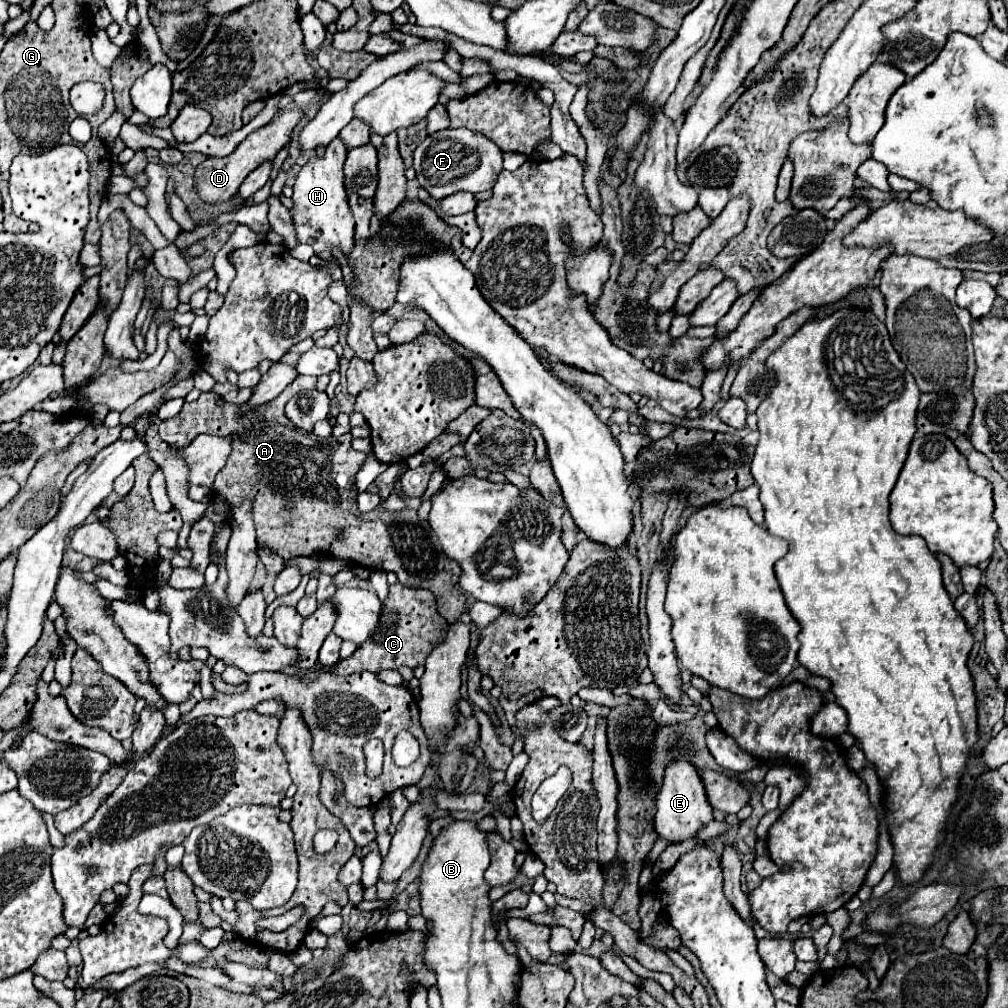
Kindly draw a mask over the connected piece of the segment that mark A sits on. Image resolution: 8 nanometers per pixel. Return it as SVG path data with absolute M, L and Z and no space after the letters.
M298 376L278 398L272 402L266 402L262 406L256 406L254 410L248 410L240 414L240 404L222 402L222 396L214 392L202 392L198 400L184 402L182 410L162 420L160 424L160 438L168 442L170 446L186 446L192 442L198 434L214 434L222 438L242 438L242 442L234 442L234 450L230 452L230 458L226 460L226 466L216 474L214 480L214 494L222 498L228 506L238 506L242 498L254 498L254 526L256 526L256 544L266 546L274 550L282 560L290 560L294 556L332 556L336 560L346 560L352 564L360 564L364 568L384 570L384 572L396 572L398 582L410 588L426 588L430 590L438 600L440 614L450 622L458 622L460 616L466 610L466 596L460 592L458 578L460 578L460 566L458 562L450 562L446 554L442 554L442 548L438 544L438 538L434 536L428 522L422 522L416 514L416 510L400 510L400 512L384 512L384 504L380 504L370 514L360 514L356 508L356 484L354 476L358 468L364 464L368 454L354 452L350 446L350 434L344 434L340 438L318 438L314 434L298 430L284 414L286 402L306 388L316 388L314 376Z

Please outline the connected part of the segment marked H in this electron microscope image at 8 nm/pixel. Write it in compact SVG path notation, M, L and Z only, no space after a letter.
M334 138L330 146L326 146L326 154L322 158L310 158L308 164L302 166L298 172L294 194L292 194L292 224L298 242L310 244L316 254L334 248L342 250L342 254L348 254L354 248L354 218L348 208L346 190L344 190L344 160L346 160L346 146L340 138Z

